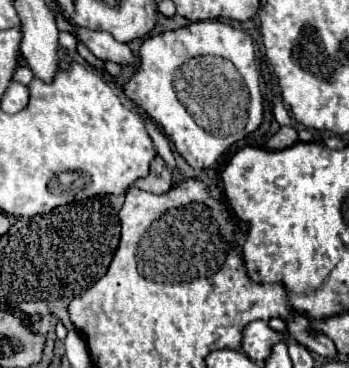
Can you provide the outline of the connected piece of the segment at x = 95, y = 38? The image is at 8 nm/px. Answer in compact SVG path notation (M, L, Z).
M76 27L80 41L102 61L112 61L120 65L136 63L134 51L126 43L118 43L110 33L104 31L90 31L84 27Z

